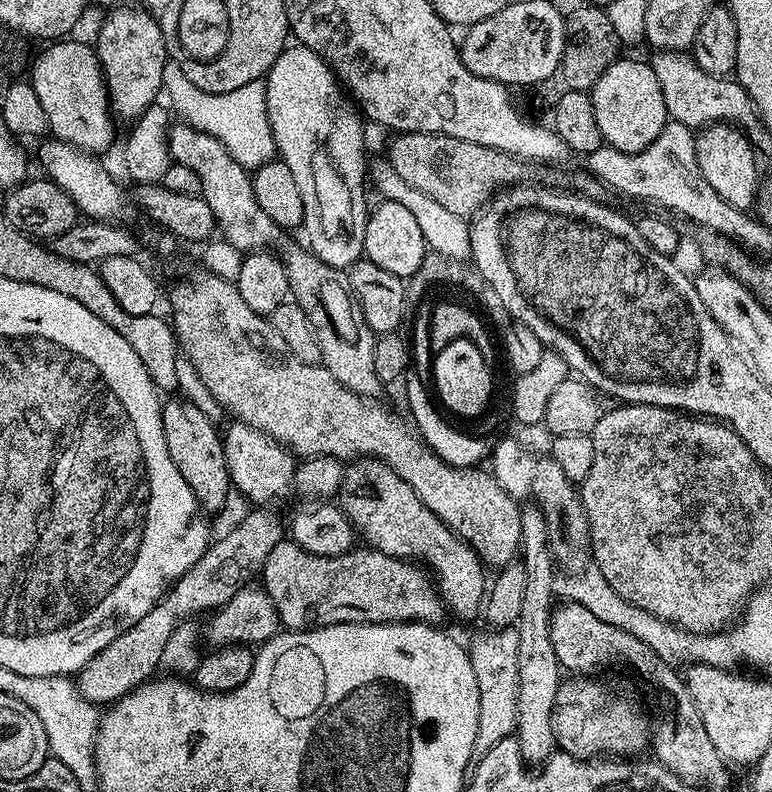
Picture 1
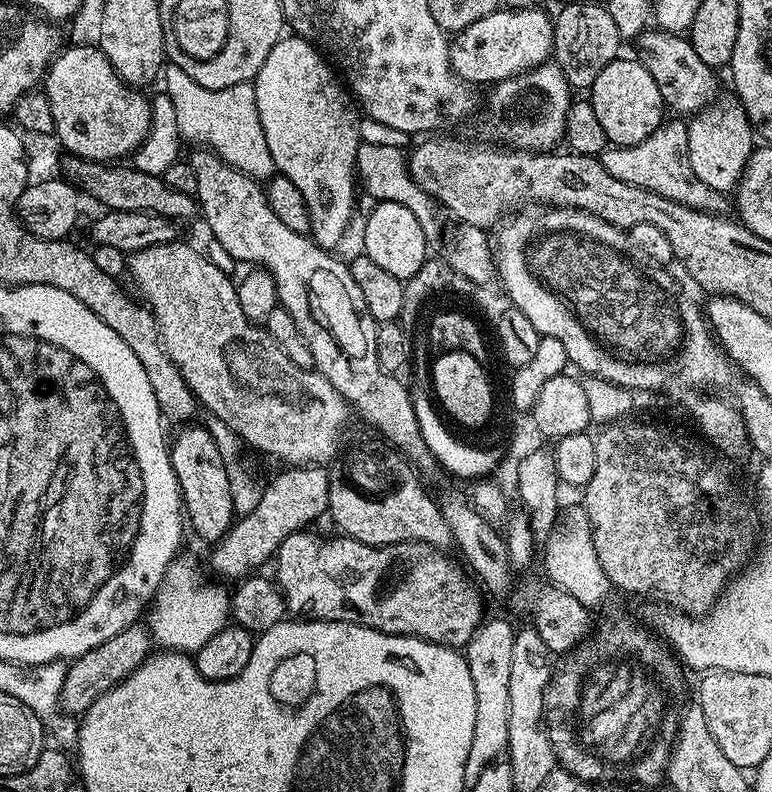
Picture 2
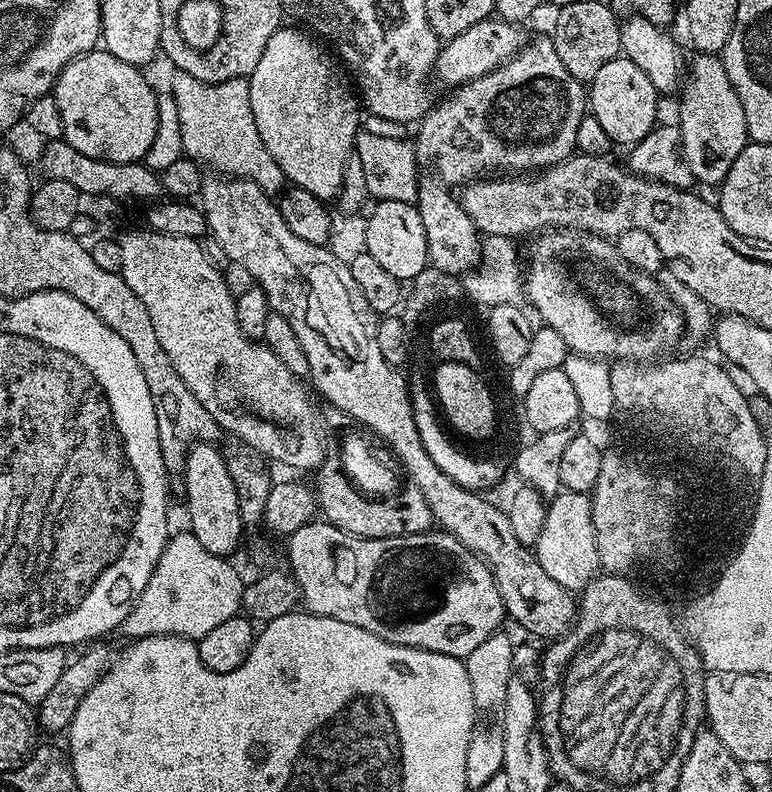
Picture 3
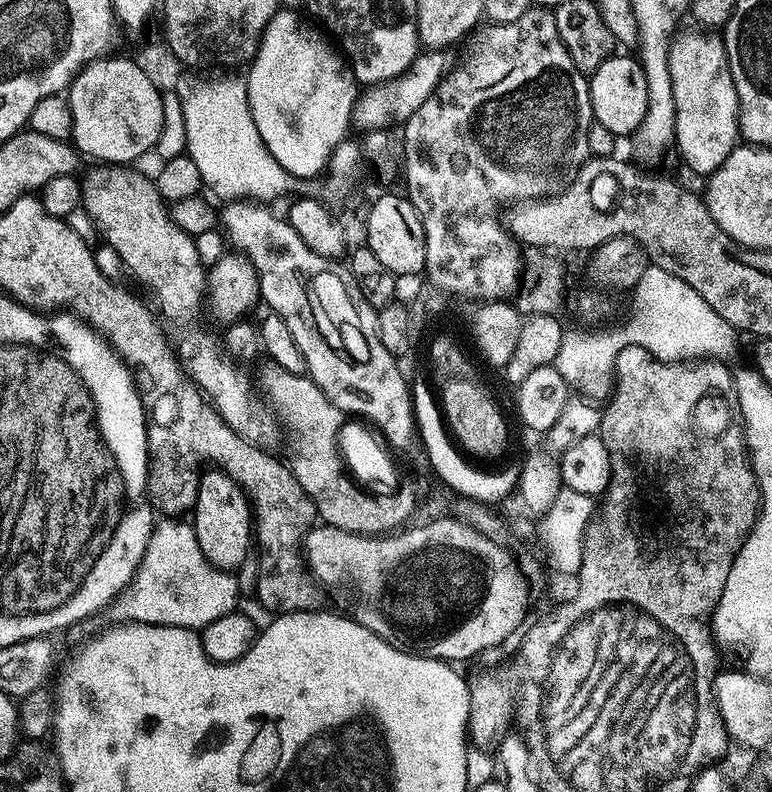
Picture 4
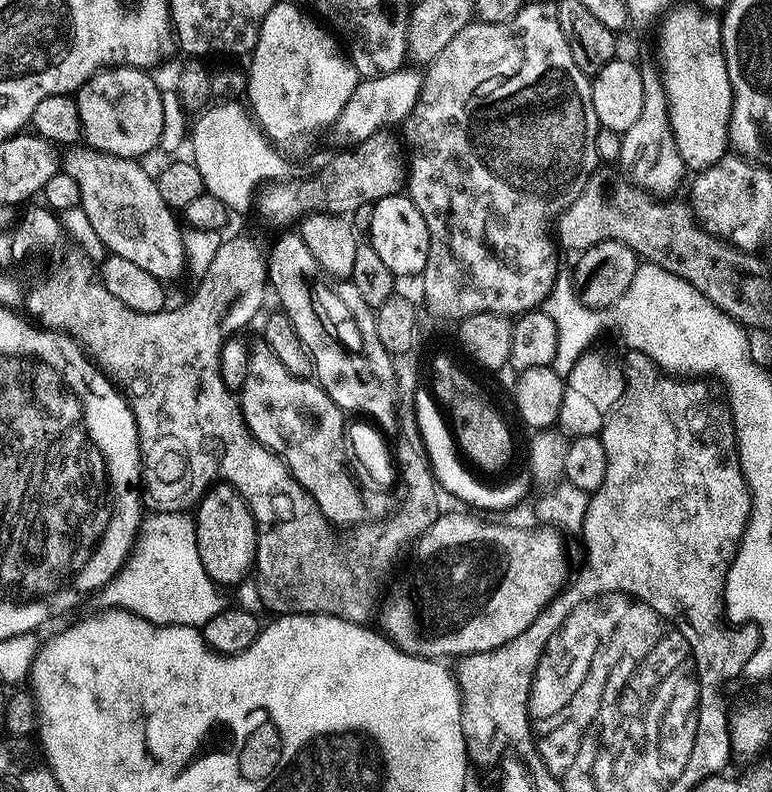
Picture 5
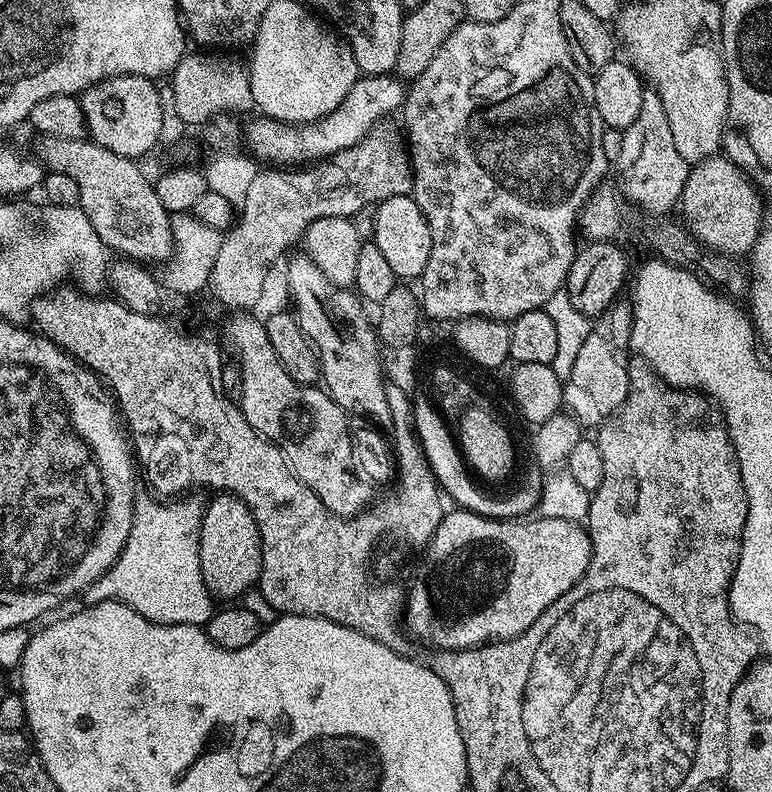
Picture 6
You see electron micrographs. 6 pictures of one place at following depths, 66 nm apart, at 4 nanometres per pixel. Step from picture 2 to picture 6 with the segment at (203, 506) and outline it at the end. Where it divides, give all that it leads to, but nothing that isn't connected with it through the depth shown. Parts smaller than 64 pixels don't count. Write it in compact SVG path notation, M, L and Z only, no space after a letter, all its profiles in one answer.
M216 494L211 501L207 501L202 526L200 527L200 569L202 578L208 591L213 597L222 599L224 602L232 602L235 596L240 596L248 587L255 585L260 578L260 563L262 554L260 553L260 531L256 525L256 519L252 516L252 511L248 509L240 499L231 494Z

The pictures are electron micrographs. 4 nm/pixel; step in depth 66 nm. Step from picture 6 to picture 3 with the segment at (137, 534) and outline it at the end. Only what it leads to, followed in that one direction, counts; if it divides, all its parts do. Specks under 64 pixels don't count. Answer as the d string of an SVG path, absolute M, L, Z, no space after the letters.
M184 530L171 537L168 545L162 550L154 570L150 574L150 582L146 582L146 590L137 596L136 605L132 613L124 619L122 632L128 638L139 638L141 636L184 636L188 640L199 641L210 630L216 629L226 618L237 615L244 603L245 581L240 581L236 568L223 556L210 554L198 538L190 530Z

